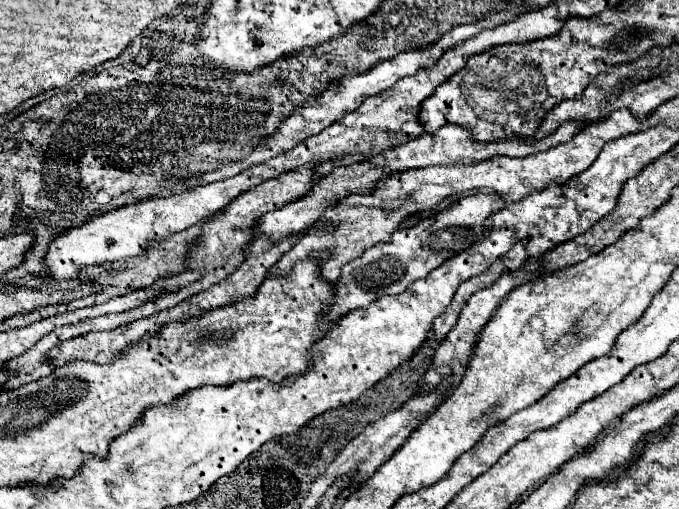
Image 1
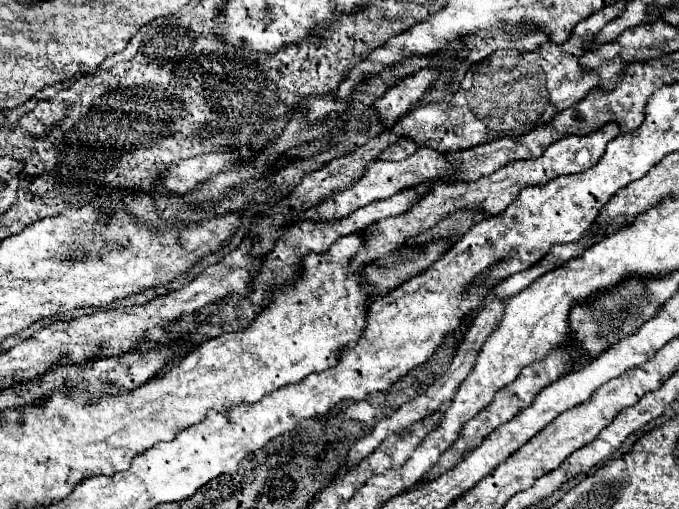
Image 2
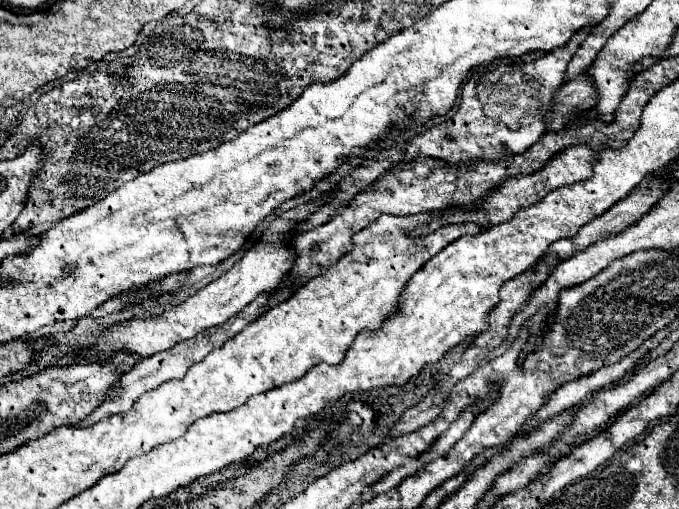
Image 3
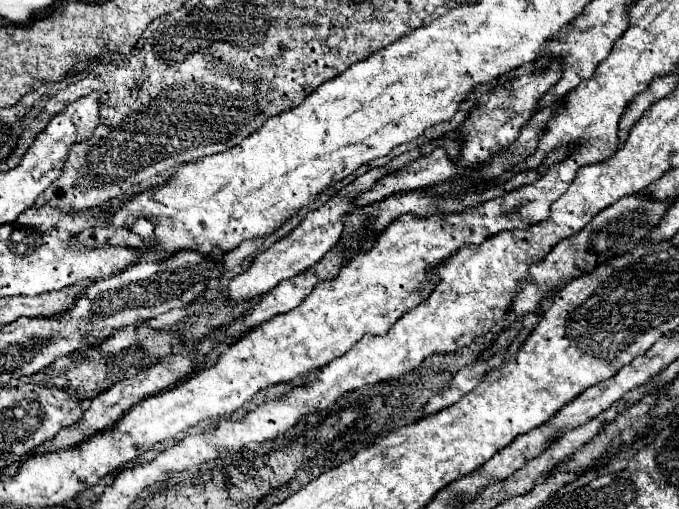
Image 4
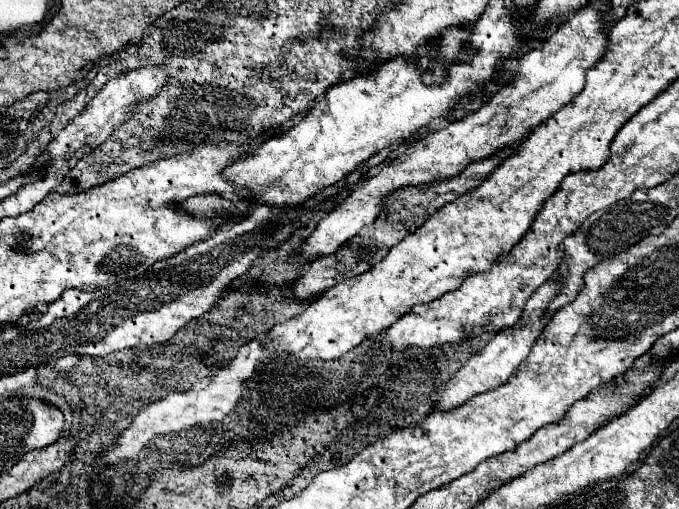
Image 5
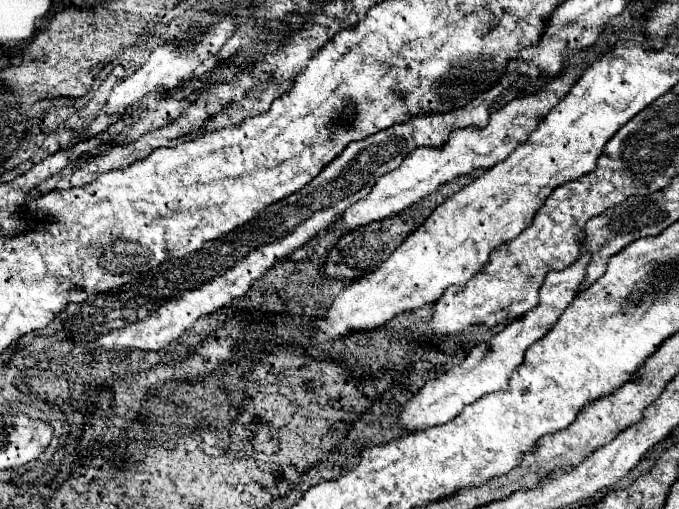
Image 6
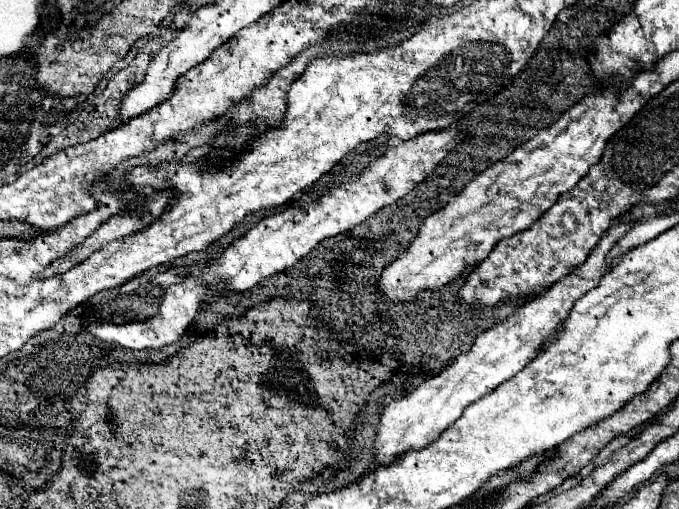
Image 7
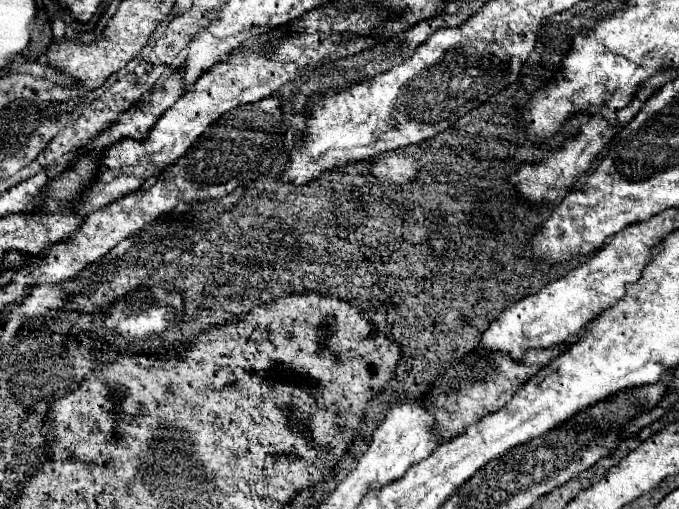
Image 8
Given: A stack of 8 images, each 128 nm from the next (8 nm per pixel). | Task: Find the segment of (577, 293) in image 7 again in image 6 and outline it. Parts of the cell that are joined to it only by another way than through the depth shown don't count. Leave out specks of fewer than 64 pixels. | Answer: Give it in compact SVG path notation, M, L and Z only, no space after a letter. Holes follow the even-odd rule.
M580 256L576 264L572 264L570 268L564 268L560 272L550 272L544 278L544 284L540 286L540 294L538 294L540 302L530 312L526 312L520 320L510 322L502 332L498 332L488 342L474 346L462 364L450 368L440 378L426 382L420 388L420 392L404 406L400 426L408 432L438 426L450 422L454 416L458 416L458 412L462 412L464 406L472 404L480 396L490 392L500 392L500 390L506 392L510 374L514 372L514 368L522 364L526 348L532 346L536 340L540 340L556 324L564 308L572 302L572 298L580 290L578 286L580 280L584 280L584 264L588 264L588 256Z

